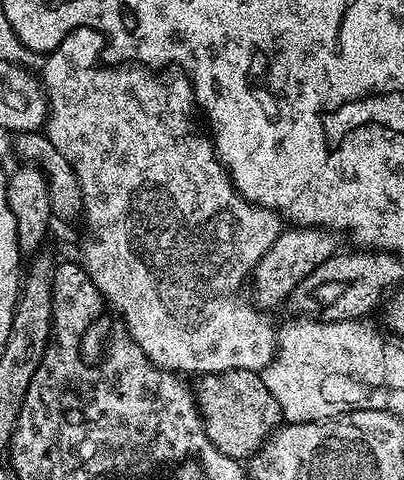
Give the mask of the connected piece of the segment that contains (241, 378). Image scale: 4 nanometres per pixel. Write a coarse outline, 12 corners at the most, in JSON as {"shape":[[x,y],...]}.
{"shape":[[261,372],[199,376],[218,453],[251,460],[281,426]]}

